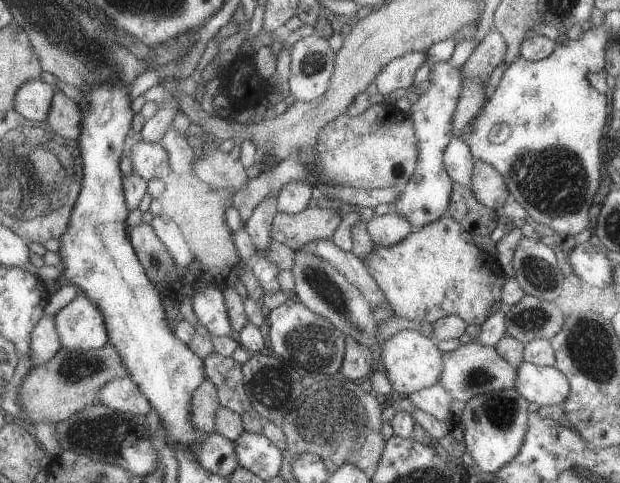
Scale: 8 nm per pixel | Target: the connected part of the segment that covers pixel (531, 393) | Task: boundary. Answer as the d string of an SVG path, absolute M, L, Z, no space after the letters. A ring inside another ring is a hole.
M523 362L515 368L513 388L525 401L538 406L564 403L569 393L569 381L554 366L538 366Z

